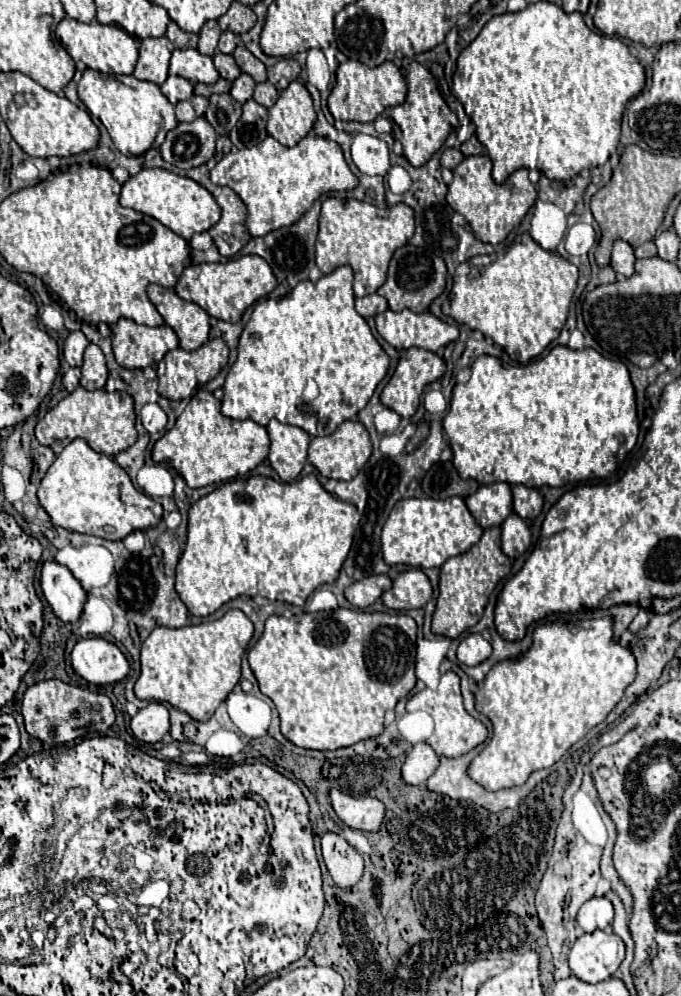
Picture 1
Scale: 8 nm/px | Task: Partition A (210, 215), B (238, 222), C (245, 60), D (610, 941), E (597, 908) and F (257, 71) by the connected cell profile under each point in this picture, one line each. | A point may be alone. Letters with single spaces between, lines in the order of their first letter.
A
B
C F
D
E

